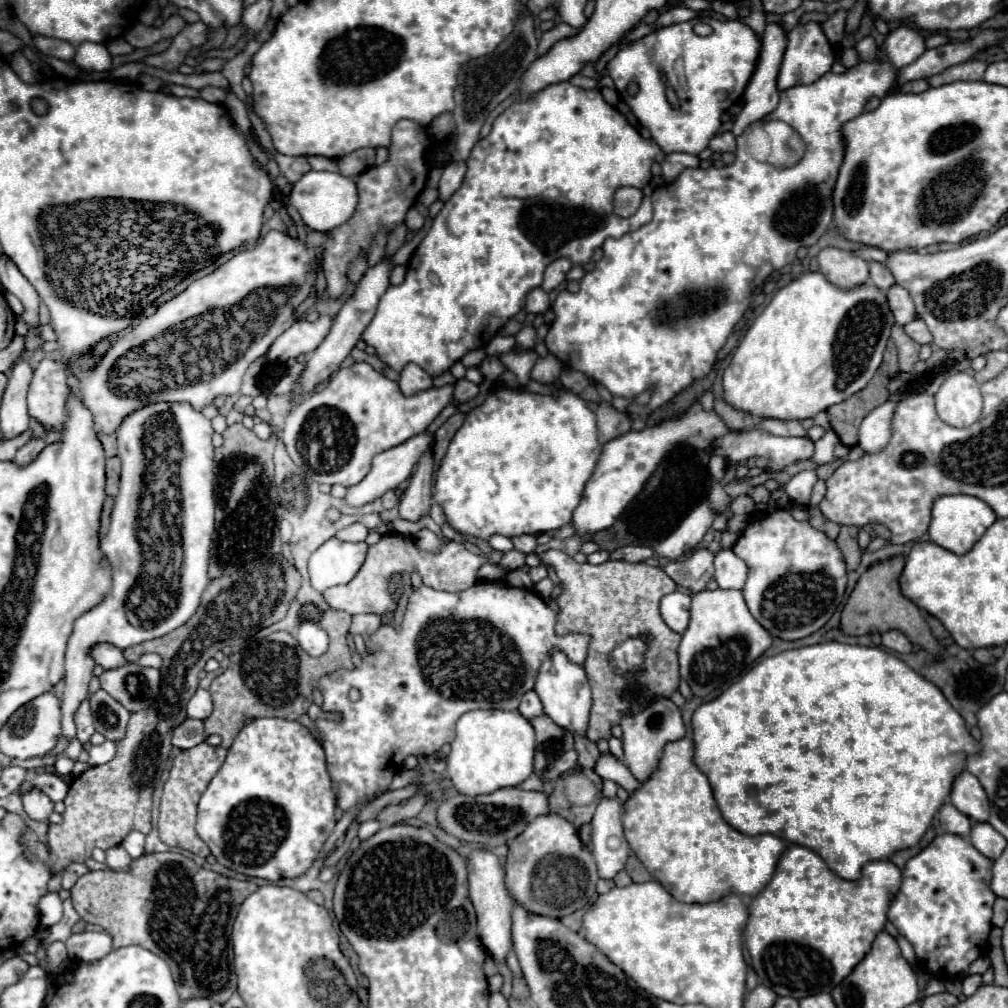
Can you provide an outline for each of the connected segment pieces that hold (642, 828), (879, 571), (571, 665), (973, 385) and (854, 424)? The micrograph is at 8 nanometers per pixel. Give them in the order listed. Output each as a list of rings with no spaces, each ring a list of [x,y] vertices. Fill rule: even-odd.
[[[681,738],[681,740],[675,740],[675,742],[667,742],[667,744],[665,744],[663,756],[659,758],[659,764],[657,764],[657,768],[653,770],[653,774],[651,774],[645,782],[641,782],[641,786],[639,786],[633,794],[629,794],[627,802],[623,804],[623,816],[621,816],[621,818],[623,818],[625,838],[627,838],[627,842],[629,842],[631,850],[633,850],[633,854],[641,860],[641,864],[647,868],[647,872],[649,872],[655,880],[659,880],[659,884],[663,884],[663,888],[667,888],[667,892],[671,892],[671,896],[673,896],[675,900],[679,900],[679,902],[699,902],[699,904],[705,904],[705,902],[719,900],[721,896],[725,896],[725,892],[727,892],[727,894],[739,894],[739,896],[757,896],[757,894],[767,886],[767,882],[771,880],[771,876],[773,876],[773,872],[775,872],[775,866],[777,866],[777,860],[779,860],[781,852],[785,850],[785,842],[783,842],[781,838],[773,836],[773,834],[747,836],[747,834],[743,834],[743,832],[731,828],[731,826],[723,820],[723,816],[721,816],[721,812],[719,812],[719,808],[717,808],[717,804],[715,804],[715,800],[713,800],[713,792],[711,792],[711,786],[709,786],[707,776],[705,776],[703,772],[699,772],[699,768],[697,768],[695,762],[693,762],[693,740],[691,740],[691,738]]]
[[[893,556],[889,560],[875,562],[873,566],[869,566],[857,580],[857,584],[841,612],[841,628],[849,636],[863,636],[873,630],[877,630],[881,634],[887,630],[901,630],[915,646],[921,646],[933,658],[943,660],[943,658],[947,658],[945,646],[933,636],[921,610],[911,600],[907,600],[899,590],[899,576],[903,572],[903,566],[905,566],[905,556]],[[875,602],[877,602],[877,628],[875,628]]]
[[[553,648],[547,658],[543,660],[539,672],[537,672],[537,680],[535,680],[535,692],[539,694],[545,714],[561,728],[567,728],[571,732],[577,734],[585,734],[587,732],[587,724],[589,724],[589,710],[591,710],[591,688],[587,684],[587,676],[583,672],[583,668],[571,660],[567,660],[565,652],[559,652],[557,648]]]
[[[955,372],[945,378],[935,394],[937,414],[951,426],[971,426],[981,416],[979,382],[967,372]]]
[[[893,340],[887,342],[885,354],[883,354],[883,364],[877,370],[877,376],[869,382],[869,388],[859,390],[855,396],[849,396],[841,404],[835,404],[827,408],[827,416],[831,422],[831,428],[839,436],[839,440],[845,446],[855,446],[857,444],[857,430],[861,420],[879,404],[887,402],[889,390],[887,382],[899,372],[897,368],[897,350]]]

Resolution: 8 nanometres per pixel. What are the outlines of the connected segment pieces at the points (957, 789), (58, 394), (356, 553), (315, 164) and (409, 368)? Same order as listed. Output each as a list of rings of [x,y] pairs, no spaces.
[[[961,770],[955,776],[949,798],[951,798],[951,804],[959,812],[969,816],[973,822],[985,822],[989,818],[987,794],[985,794],[983,786],[979,784],[979,780],[975,776],[971,776],[971,772]]]
[[[41,360],[37,366],[33,380],[29,384],[29,394],[27,394],[27,404],[29,404],[29,416],[39,420],[47,430],[63,430],[63,422],[67,420],[67,410],[65,402],[69,398],[69,386],[67,386],[67,374],[65,374],[65,364],[59,360]]]
[[[329,538],[309,558],[311,586],[323,592],[331,586],[351,582],[365,562],[367,548],[369,546],[365,542],[343,542]]]
[[[307,156],[309,164],[313,170],[329,170],[329,172],[339,172],[337,168],[337,162],[331,160],[331,158],[325,158],[325,156]]]
[[[407,364],[401,372],[399,372],[399,386],[401,386],[401,392],[405,396],[411,396],[415,392],[421,392],[421,390],[429,390],[433,388],[433,382],[431,382],[431,376],[427,376],[427,372],[423,368],[419,368],[417,364]]]

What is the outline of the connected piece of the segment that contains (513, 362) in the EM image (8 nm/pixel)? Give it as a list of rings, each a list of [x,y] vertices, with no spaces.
[[[525,350],[525,352],[507,352],[503,356],[499,356],[499,360],[517,376],[519,384],[525,386],[529,382],[529,374],[531,374],[531,368],[537,360],[537,354],[535,350]]]

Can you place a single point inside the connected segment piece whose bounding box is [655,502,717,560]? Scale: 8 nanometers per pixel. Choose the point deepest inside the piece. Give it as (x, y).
(692, 529)

